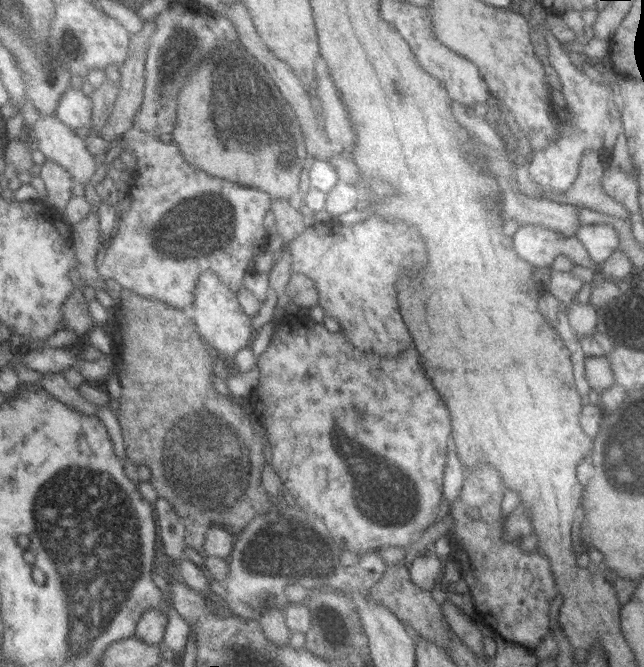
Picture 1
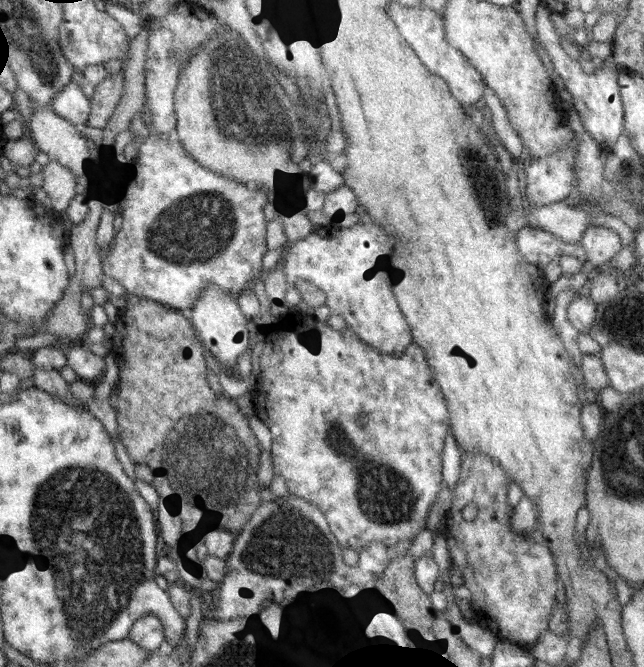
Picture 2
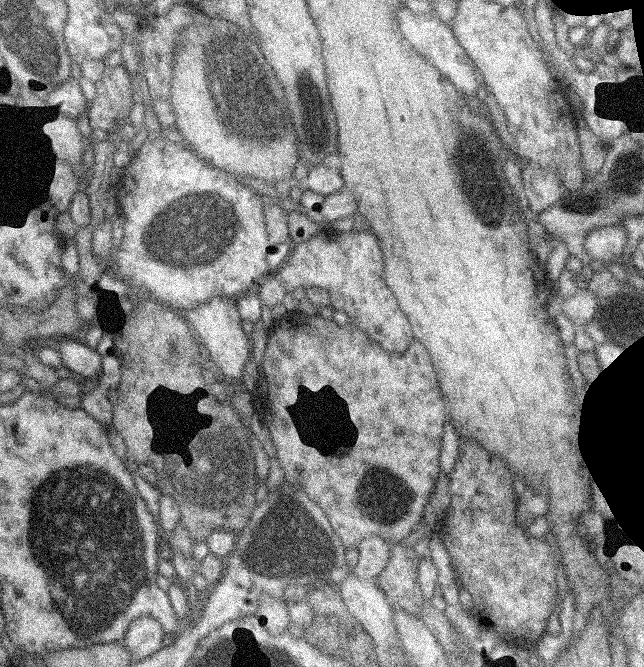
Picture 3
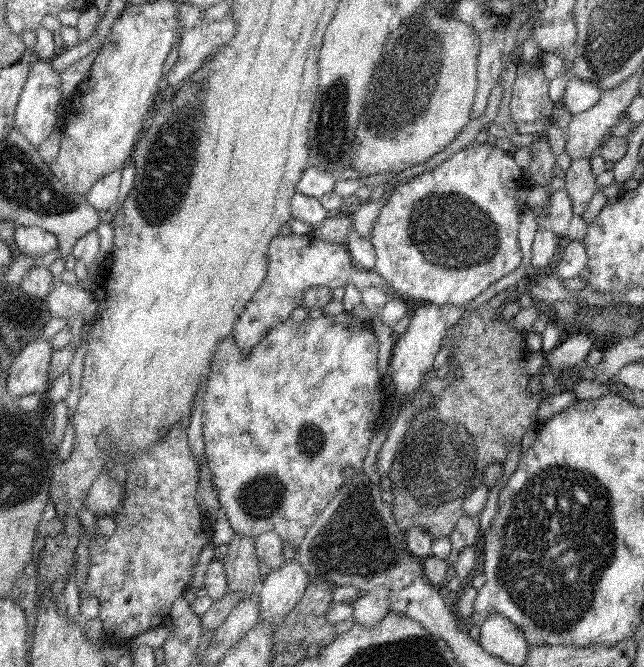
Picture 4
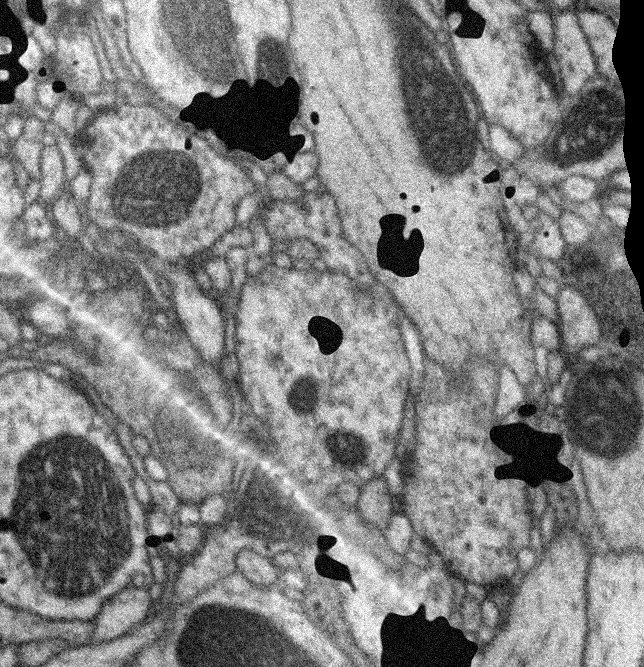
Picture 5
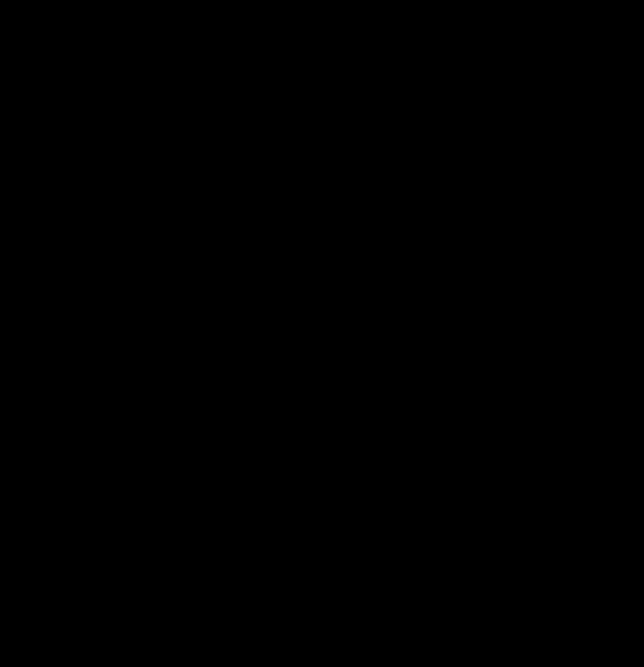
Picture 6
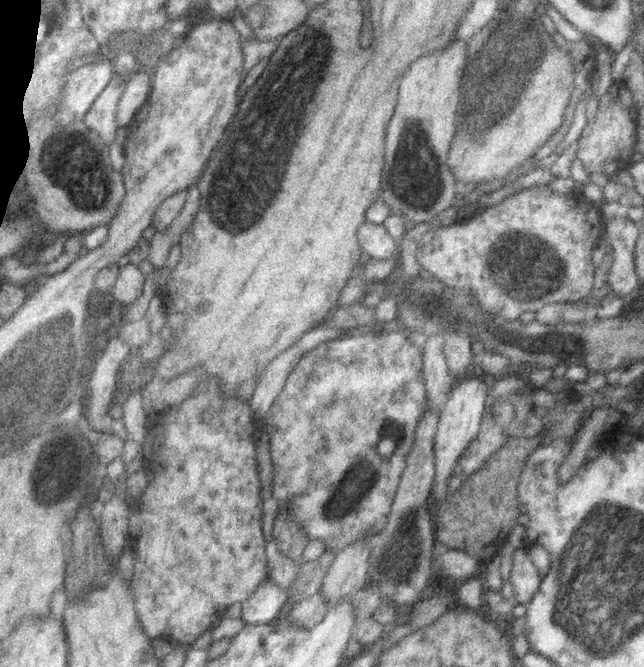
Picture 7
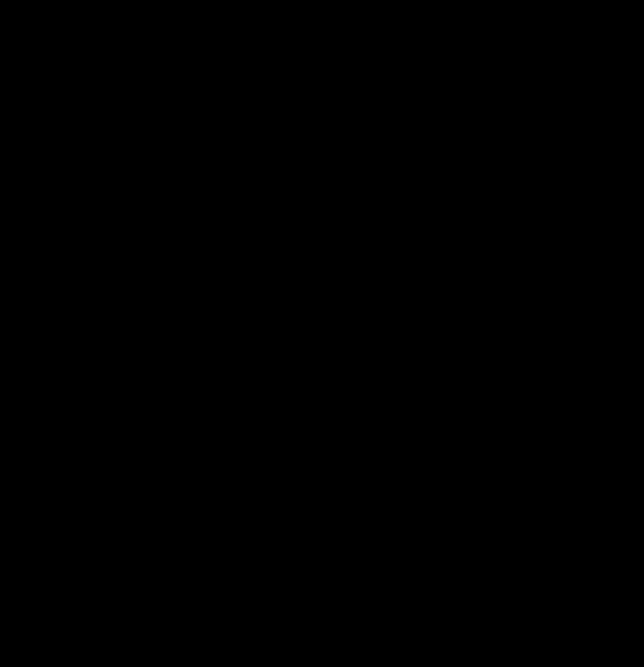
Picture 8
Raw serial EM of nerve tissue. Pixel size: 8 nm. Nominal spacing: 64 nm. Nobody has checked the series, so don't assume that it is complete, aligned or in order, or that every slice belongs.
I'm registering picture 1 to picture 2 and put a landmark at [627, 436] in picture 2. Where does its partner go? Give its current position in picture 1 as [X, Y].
[627, 436]

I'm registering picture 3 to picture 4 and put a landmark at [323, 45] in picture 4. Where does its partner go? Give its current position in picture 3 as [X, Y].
[320, 45]

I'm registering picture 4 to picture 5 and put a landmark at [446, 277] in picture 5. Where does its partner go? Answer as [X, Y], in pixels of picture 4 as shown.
[166, 326]

